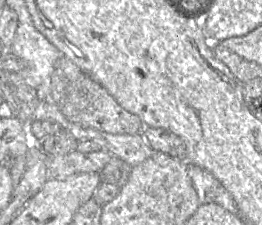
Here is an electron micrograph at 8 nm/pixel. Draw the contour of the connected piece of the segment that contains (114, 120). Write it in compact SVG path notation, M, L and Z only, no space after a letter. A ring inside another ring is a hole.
M61 56L54 65L50 80L50 94L61 113L71 122L111 134L138 134L144 129L139 116L121 107L115 98L75 63Z

